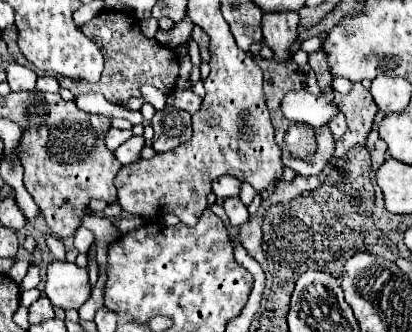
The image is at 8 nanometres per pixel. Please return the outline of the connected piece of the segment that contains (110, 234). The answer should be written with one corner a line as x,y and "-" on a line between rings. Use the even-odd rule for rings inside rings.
85,216
83,226
89,228
95,234
95,246
97,246
97,262
99,268
107,266
107,246
119,237
117,228
109,218
99,218
99,216

